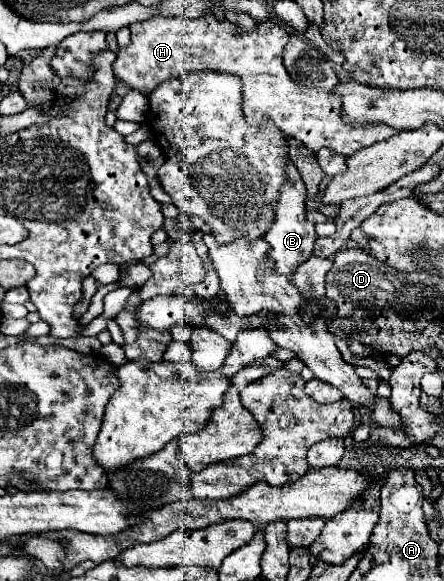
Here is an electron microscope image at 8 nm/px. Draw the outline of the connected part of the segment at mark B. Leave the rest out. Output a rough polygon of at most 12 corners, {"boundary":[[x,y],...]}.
{"boundary":[[295,165],[281,187],[267,259],[291,275],[313,255],[315,225]]}

